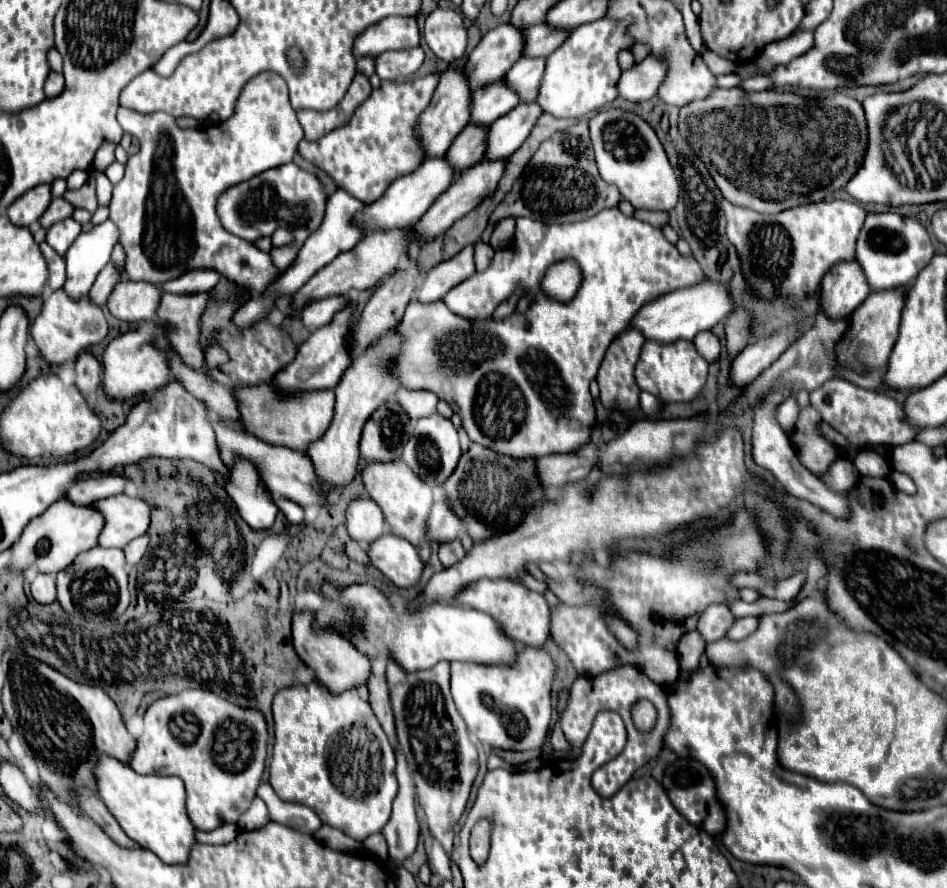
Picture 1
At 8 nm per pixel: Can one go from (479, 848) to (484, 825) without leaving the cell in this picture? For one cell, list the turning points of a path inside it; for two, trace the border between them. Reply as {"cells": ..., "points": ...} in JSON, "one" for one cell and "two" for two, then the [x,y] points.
{"cells":"one","points":[[482,837]]}

